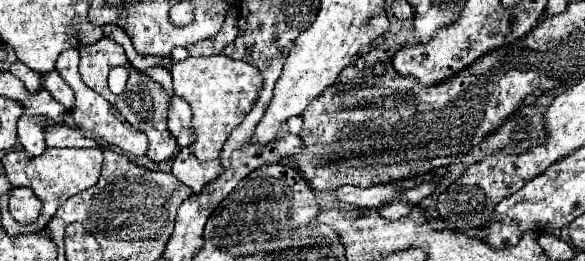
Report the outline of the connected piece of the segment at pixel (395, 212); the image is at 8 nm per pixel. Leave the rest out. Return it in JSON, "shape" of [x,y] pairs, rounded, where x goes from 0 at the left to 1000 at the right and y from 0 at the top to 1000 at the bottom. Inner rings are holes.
{"shape":[[[679,770],[679,778],[668,778],[668,785],[651,793],[651,816],[655,816],[655,831],[662,831],[662,839],[685,839],[685,831],[692,831],[692,808],[696,808],[696,801],[703,801],[703,778],[685,778],[685,770]]]}

